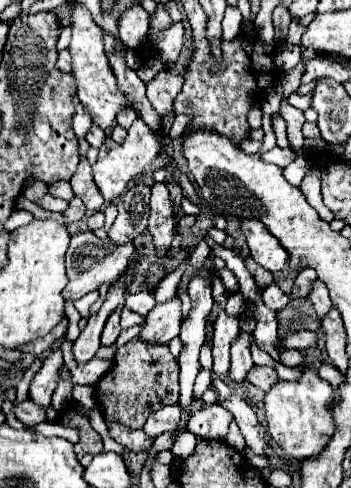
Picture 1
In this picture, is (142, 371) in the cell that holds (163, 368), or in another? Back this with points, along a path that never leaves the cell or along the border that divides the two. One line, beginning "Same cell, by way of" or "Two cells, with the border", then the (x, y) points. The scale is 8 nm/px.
Same cell, by way of (153, 370)

